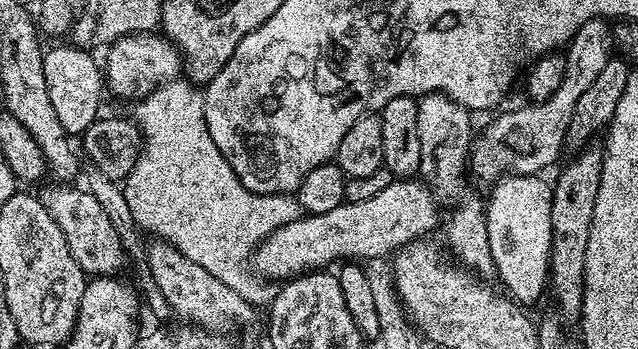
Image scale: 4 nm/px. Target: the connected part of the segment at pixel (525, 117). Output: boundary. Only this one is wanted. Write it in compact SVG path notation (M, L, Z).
M604 18L587 20L587 24L583 24L583 28L579 28L579 32L575 32L568 46L564 47L565 71L559 89L546 102L524 104L525 106L519 107L518 110L509 110L506 114L499 115L482 133L480 131L476 135L471 147L472 153L469 155L472 173L474 170L479 179L487 184L493 184L508 174L538 175L543 172L543 169L553 165L558 160L562 148L565 148L566 132L571 124L571 116L575 113L575 104L583 97L583 92L587 92L590 84L599 77L599 71L609 63L614 48L610 23Z

